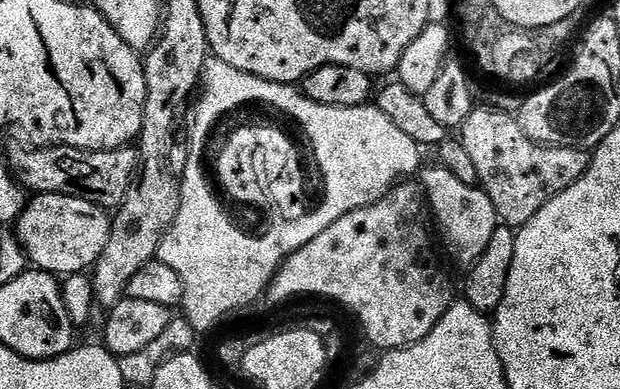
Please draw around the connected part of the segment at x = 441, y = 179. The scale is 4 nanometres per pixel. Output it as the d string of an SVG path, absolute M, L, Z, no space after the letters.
M427 167L418 175L419 186L426 196L427 210L430 215L432 211L437 225L440 226L440 235L456 254L457 261L471 265L478 257L482 257L486 245L490 243L490 237L496 232L498 220L494 205L479 186L458 181L458 177L454 177L454 173L450 173L445 167Z

